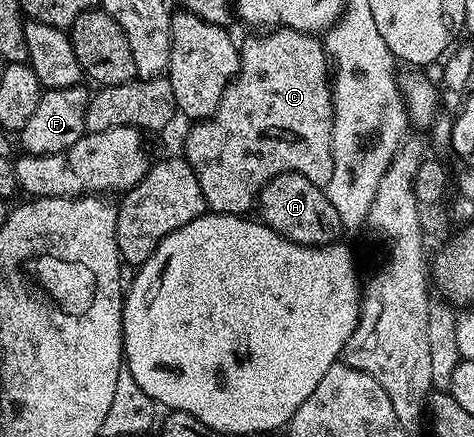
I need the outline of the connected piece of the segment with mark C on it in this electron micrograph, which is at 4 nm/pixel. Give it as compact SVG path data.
M283 27L264 31L261 37L252 37L245 45L239 46L240 70L235 79L229 83L218 107L210 117L195 122L196 125L188 133L184 141L182 156L190 163L194 175L198 175L198 187L202 187L204 204L214 213L235 213L237 215L247 214L248 208L257 204L260 192L272 179L283 173L301 173L310 179L310 183L326 187L330 183L330 175L334 175L334 155L332 154L332 81L330 80L330 53L325 49L321 38L311 33L300 33L297 29L286 29Z

